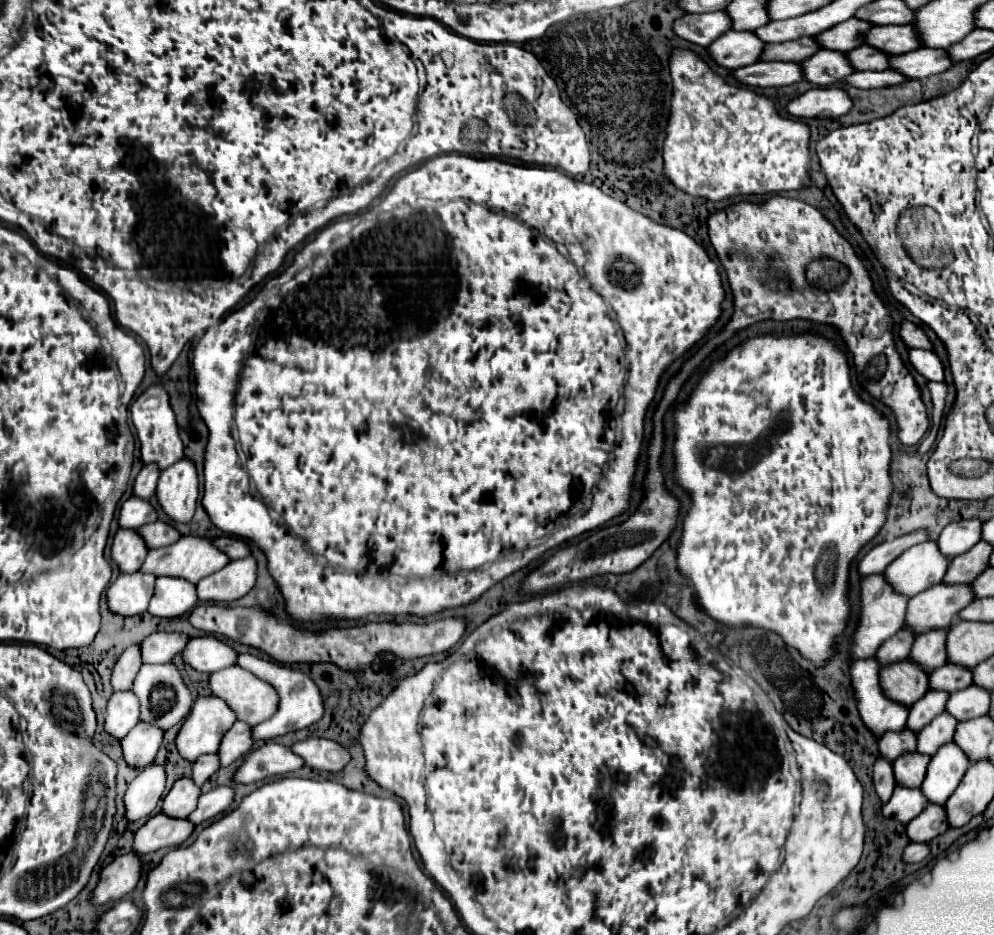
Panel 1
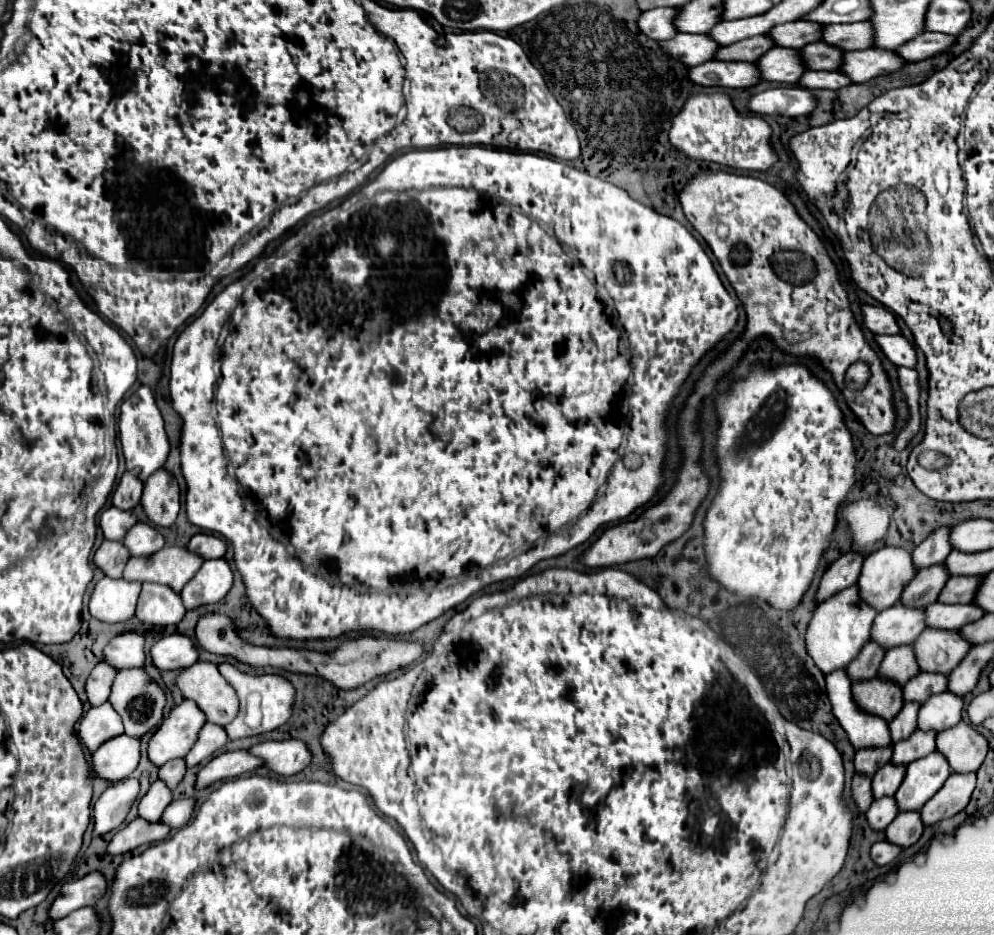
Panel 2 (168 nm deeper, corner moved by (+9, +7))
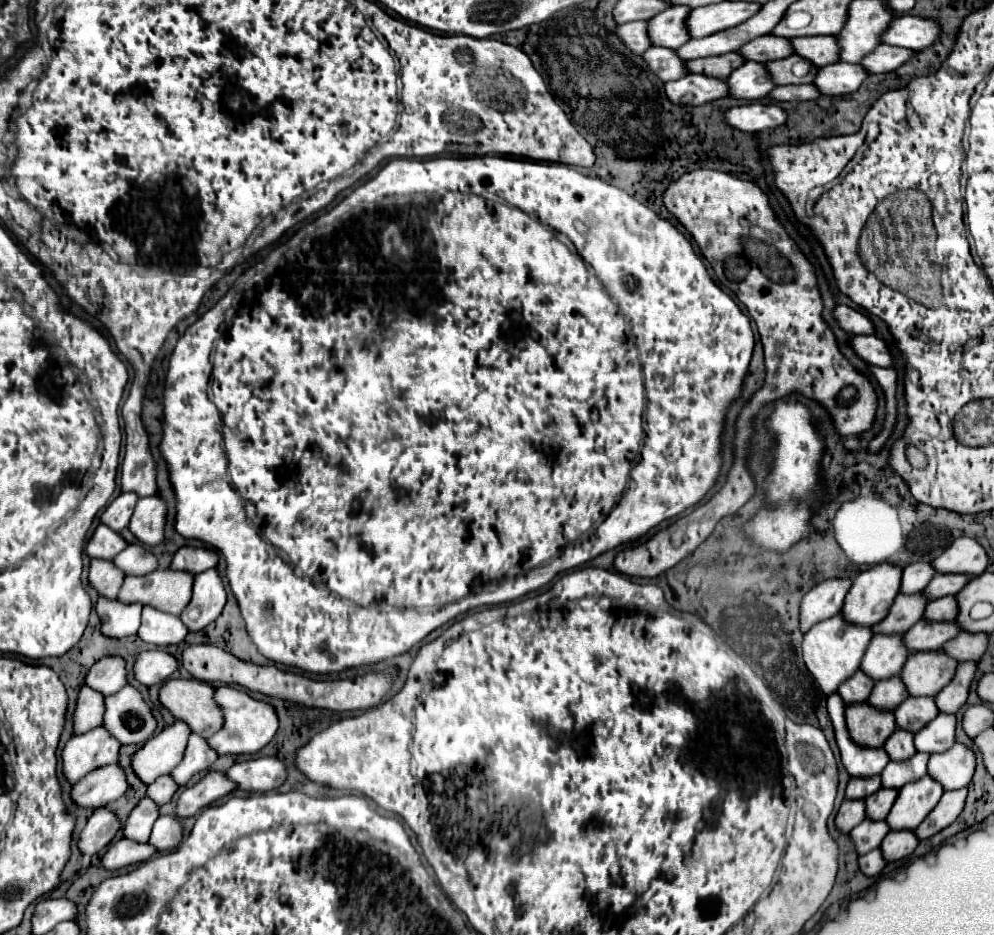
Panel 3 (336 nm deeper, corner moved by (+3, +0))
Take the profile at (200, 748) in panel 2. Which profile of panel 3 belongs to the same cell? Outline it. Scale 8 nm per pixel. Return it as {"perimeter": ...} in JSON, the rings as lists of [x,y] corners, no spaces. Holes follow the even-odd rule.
{"perimeter":[[[191,734],[187,750],[185,750],[185,758],[171,772],[171,776],[179,786],[185,786],[197,772],[211,768],[215,760],[217,760],[217,752],[209,746],[209,742],[201,738],[199,734]]]}

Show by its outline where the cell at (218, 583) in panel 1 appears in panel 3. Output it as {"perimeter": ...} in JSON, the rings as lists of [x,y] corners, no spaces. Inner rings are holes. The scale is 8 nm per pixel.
{"perimeter":[[[215,568],[195,576],[193,598],[181,612],[181,620],[189,626],[189,632],[199,632],[207,624],[215,622],[227,602],[223,580]]]}

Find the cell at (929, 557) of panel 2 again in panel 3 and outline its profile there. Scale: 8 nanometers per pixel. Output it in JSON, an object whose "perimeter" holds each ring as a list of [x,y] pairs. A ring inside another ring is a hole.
{"perimeter":[[[913,562],[905,568],[903,580],[901,580],[901,592],[913,594],[925,590],[925,586],[931,582],[931,578],[937,574],[937,570],[929,562]]]}

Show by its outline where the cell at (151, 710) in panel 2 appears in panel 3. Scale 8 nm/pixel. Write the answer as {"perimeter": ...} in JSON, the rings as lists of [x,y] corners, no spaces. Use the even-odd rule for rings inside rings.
{"perimeter":[[[131,684],[121,688],[117,694],[107,696],[105,708],[103,724],[123,744],[145,744],[157,728],[151,708],[141,692]]]}

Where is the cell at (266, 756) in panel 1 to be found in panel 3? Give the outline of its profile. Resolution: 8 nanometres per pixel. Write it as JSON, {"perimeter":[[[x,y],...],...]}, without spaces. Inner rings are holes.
{"perimeter":[[[207,772],[207,776],[203,776],[195,786],[187,788],[177,802],[177,816],[179,818],[189,818],[193,816],[197,810],[213,804],[215,800],[231,794],[237,790],[237,784],[229,778],[225,778],[227,774],[223,772]]]}

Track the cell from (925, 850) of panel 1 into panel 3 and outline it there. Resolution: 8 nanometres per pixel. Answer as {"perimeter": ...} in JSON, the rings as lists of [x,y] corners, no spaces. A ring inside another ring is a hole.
{"perimeter":[[[879,848],[873,850],[873,852],[867,852],[865,856],[859,858],[859,868],[867,876],[879,876],[885,866],[887,866],[887,860],[883,858],[883,854],[881,854]]]}

